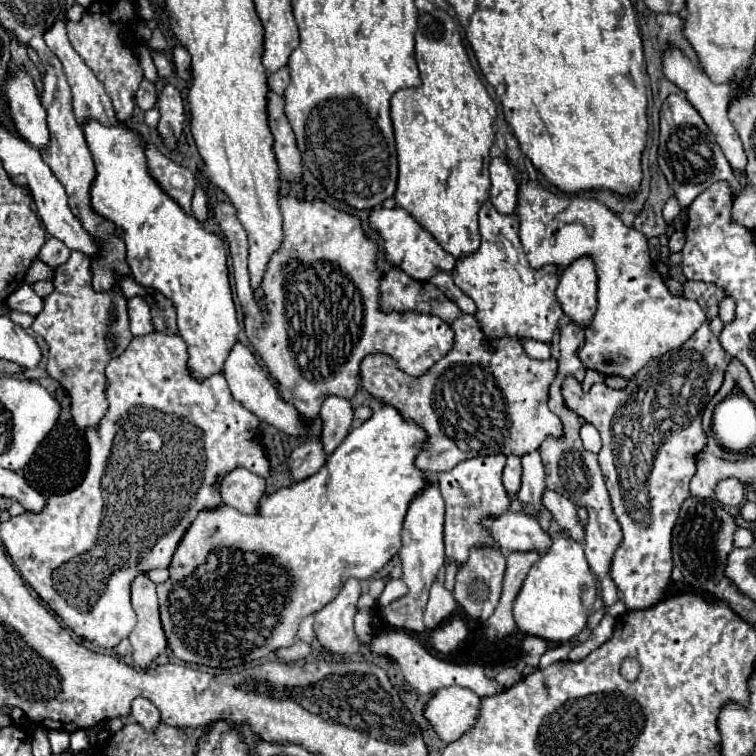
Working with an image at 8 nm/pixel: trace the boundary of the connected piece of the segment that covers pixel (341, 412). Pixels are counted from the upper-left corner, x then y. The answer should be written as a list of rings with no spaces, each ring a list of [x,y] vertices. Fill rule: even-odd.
[[[329,395],[323,401],[319,419],[323,421],[321,425],[321,443],[327,455],[337,449],[337,445],[347,437],[347,433],[353,427],[353,409],[347,399]]]

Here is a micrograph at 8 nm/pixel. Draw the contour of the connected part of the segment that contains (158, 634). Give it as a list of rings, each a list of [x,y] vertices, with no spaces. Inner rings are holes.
[[[139,575],[133,581],[131,603],[137,613],[137,625],[129,635],[133,645],[133,661],[137,667],[145,669],[167,649],[167,639],[159,619],[155,583],[147,575]]]

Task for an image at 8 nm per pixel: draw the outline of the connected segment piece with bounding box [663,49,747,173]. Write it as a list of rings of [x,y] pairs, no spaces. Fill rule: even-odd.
[[[669,49],[665,53],[665,59],[663,59],[663,73],[669,81],[673,81],[681,91],[685,91],[687,99],[691,101],[691,105],[701,113],[703,121],[709,125],[711,133],[715,135],[717,139],[717,145],[723,149],[731,169],[735,173],[745,173],[745,165],[747,165],[747,157],[745,157],[745,151],[743,151],[743,145],[741,145],[741,139],[735,131],[735,127],[731,125],[729,117],[727,117],[727,107],[731,103],[731,85],[729,83],[723,83],[723,85],[715,85],[703,69],[691,65],[691,61],[679,51],[679,49]]]

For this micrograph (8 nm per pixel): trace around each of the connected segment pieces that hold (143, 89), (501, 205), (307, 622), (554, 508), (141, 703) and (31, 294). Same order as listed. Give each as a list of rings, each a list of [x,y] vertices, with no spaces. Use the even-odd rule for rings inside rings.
[[[147,79],[141,81],[141,85],[139,85],[137,93],[135,93],[135,103],[137,103],[143,111],[155,107],[155,103],[157,103],[157,89],[155,89],[155,85],[153,85],[151,81],[147,81]]]
[[[493,157],[491,173],[491,203],[499,213],[513,213],[517,205],[517,179],[505,157]]]
[[[309,615],[299,625],[299,639],[305,641],[305,643],[311,643],[313,637],[315,637],[315,633],[313,633],[313,615]]]
[[[545,491],[543,507],[549,509],[549,513],[557,521],[557,525],[561,525],[563,533],[567,533],[575,541],[585,539],[585,529],[577,517],[577,507],[567,497],[563,497],[555,491]]]
[[[135,697],[133,699],[131,715],[137,719],[139,725],[143,725],[149,731],[153,731],[161,723],[161,715],[159,715],[157,707],[149,699],[145,699],[145,697]]]
[[[21,285],[15,293],[7,297],[7,305],[13,311],[23,311],[29,315],[39,315],[43,309],[43,299],[31,289],[31,285]]]

